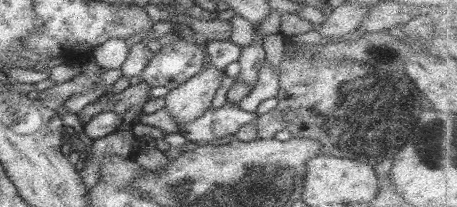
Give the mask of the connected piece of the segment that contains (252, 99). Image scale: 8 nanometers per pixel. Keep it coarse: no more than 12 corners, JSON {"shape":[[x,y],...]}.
{"shape":[[262,63],[258,81],[240,100],[242,111],[256,114],[264,99],[277,97],[279,74]]}

